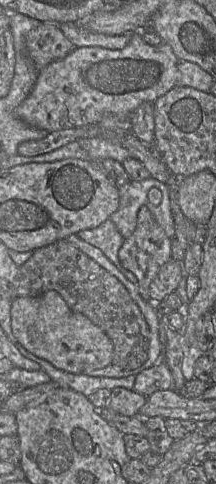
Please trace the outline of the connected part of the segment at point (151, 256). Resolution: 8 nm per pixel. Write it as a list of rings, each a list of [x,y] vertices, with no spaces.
[[[142,206],[137,215],[137,224],[134,232],[125,238],[118,252],[118,258],[123,268],[132,272],[137,281],[137,290],[144,300],[149,300],[150,283],[159,269],[171,259],[171,239],[164,229],[154,220],[150,210]]]

